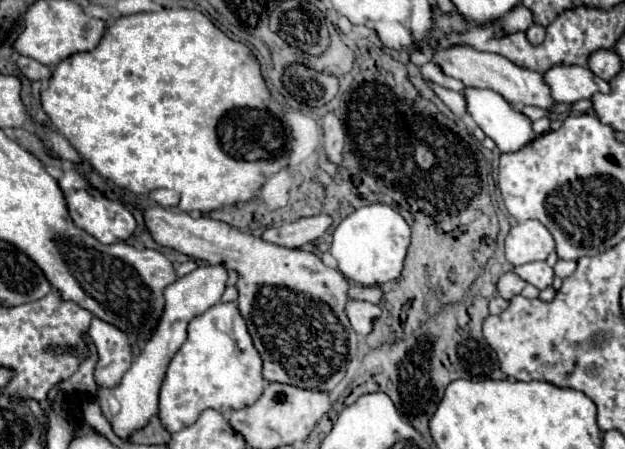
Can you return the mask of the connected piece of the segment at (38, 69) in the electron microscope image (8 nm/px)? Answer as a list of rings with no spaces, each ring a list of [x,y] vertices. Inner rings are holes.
[[[19,56],[17,58],[17,64],[21,68],[21,72],[31,80],[31,82],[37,82],[37,80],[49,80],[51,78],[51,68],[37,62],[37,60],[31,60],[27,56]]]

